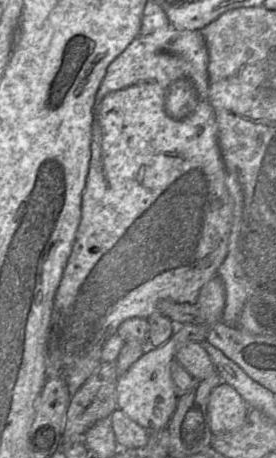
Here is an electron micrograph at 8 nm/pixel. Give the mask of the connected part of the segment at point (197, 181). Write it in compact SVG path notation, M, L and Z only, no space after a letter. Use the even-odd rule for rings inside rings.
M168 26L165 28L161 28L156 30L155 32L148 35L139 35L135 38L128 47L117 56L108 66L106 70L106 74L99 86L99 89L96 94L94 106L93 106L93 125L92 125L92 140L91 140L91 158L89 162L89 171L86 178L85 188L82 194L82 202L81 202L81 221L79 227L76 232L75 242L73 244L73 248L69 259L67 261L66 267L64 269L61 282L57 289L54 298L53 311L51 316L51 327L48 341L48 353L49 347L58 346L59 350L62 352L64 356L83 356L86 355L91 349L96 345L97 341L100 338L104 338L104 342L117 333L118 327L125 320L132 317L141 317L147 319L151 314L159 312L159 302L160 301L174 301L178 303L190 303L194 304L197 301L198 295L200 293L201 288L206 284L211 278L217 275L217 270L225 260L228 254L228 245L231 233L232 226L232 217L233 217L233 203L230 199L230 194L226 185L227 179L227 170L221 155L220 147L218 144L218 127L216 122L216 117L212 106L206 99L208 88L209 88L209 78L208 78L208 50L203 36L198 30L179 30L174 28L173 26ZM186 78L190 80L195 86L197 93L200 97L200 102L197 105L197 108L193 114L185 119L174 119L170 117L165 110L165 95L169 85L177 79Z

